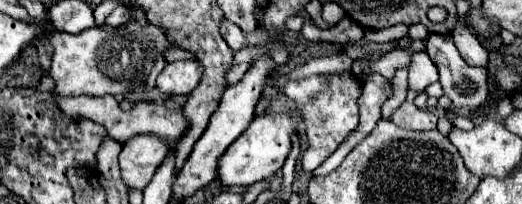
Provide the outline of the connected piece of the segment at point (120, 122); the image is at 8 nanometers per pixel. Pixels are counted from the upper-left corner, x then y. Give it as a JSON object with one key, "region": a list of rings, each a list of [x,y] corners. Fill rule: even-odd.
{"region":[[[56,96],[56,104],[60,106],[60,110],[64,114],[68,114],[70,118],[88,118],[92,122],[102,124],[108,134],[118,140],[118,142],[126,142],[130,136],[136,134],[158,134],[162,138],[168,140],[178,140],[180,134],[186,130],[186,120],[182,116],[182,110],[168,110],[162,104],[154,104],[154,102],[138,102],[134,104],[130,110],[122,110],[118,106],[118,102],[114,100],[114,96],[100,96],[100,98],[92,98],[92,96],[80,96],[80,98],[60,98]]]}

